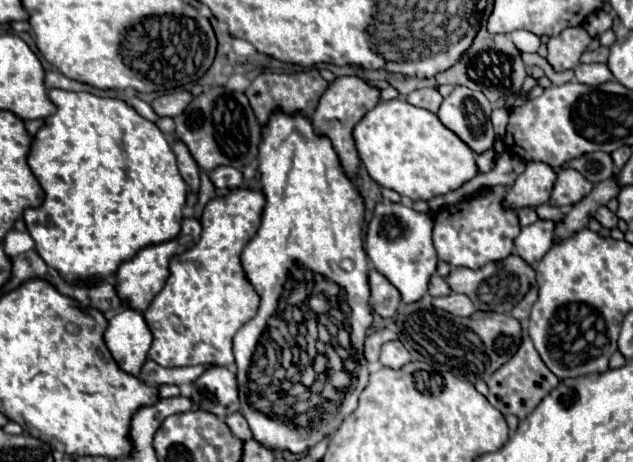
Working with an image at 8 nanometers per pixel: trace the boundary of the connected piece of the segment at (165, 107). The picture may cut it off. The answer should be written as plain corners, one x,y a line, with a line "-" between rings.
174,92
174,94
164,94
164,96
158,96
154,102
152,102
152,108
158,116
178,116
180,112
184,112
184,108
190,104
192,100
192,94
190,92

